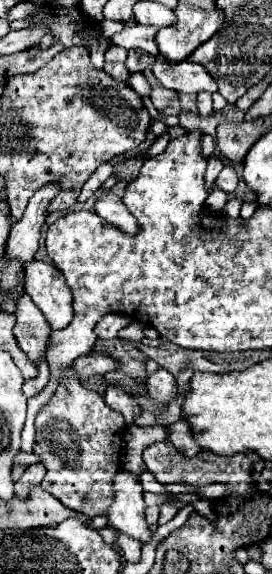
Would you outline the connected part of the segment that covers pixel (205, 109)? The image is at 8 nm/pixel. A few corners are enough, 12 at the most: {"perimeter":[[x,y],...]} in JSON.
{"perimeter":[[197,94],[197,110],[201,116],[213,114],[211,94]]}

